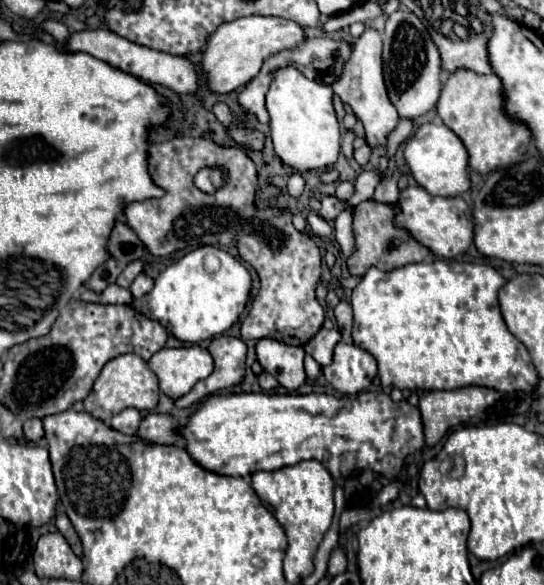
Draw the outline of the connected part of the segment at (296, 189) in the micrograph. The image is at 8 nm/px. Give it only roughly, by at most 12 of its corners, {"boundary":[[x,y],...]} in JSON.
{"boundary":[[300,173],[288,179],[288,195],[300,197],[304,191],[304,179]]}

